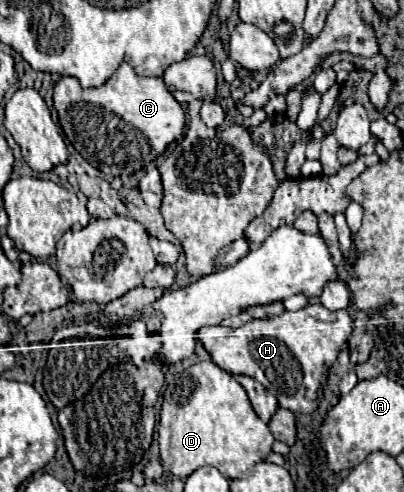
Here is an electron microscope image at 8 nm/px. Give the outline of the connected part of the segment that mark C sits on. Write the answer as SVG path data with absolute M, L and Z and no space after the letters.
M122 64L114 76L98 88L84 90L76 78L62 78L54 86L54 108L60 126L76 152L94 168L110 176L130 176L142 170L160 156L168 144L182 138L186 126L186 112L168 92L164 80L142 78L130 64Z

